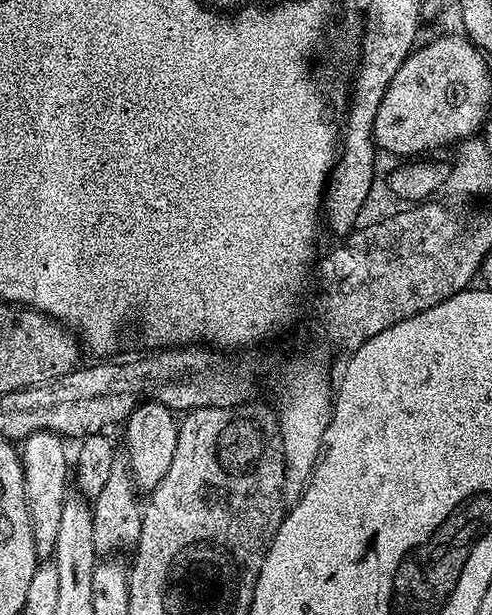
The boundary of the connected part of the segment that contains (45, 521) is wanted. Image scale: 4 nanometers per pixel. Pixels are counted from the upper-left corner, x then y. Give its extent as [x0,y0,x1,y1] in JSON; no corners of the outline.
[19,431,69,561]

